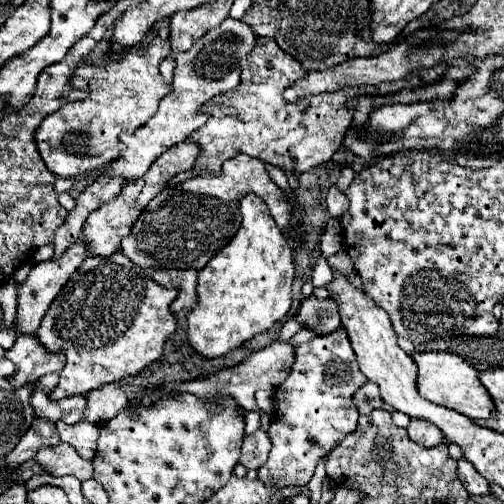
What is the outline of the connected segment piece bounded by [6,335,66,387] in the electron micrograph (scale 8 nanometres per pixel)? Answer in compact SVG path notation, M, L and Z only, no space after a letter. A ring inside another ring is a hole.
M20 335L16 339L16 343L12 345L12 349L6 351L6 357L16 365L16 373L12 375L12 385L20 387L20 385L28 385L34 383L36 379L40 379L46 373L60 373L64 369L64 361L66 357L62 353L48 353L36 339L34 335Z

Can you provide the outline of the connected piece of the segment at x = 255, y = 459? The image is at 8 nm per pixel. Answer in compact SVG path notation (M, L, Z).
M256 431L254 435L248 435L242 443L242 455L240 455L240 463L246 469L258 469L270 453L270 437L266 435L266 431Z

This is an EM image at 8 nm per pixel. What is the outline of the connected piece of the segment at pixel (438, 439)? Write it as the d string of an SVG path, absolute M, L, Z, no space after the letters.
M412 419L408 425L408 437L422 447L434 447L442 443L442 431L426 419Z

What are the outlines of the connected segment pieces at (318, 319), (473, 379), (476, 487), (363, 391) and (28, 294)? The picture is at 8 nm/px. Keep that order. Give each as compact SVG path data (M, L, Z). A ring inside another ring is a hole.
M314 295L302 301L296 319L306 327L316 329L320 335L332 333L340 327L338 305L332 299L318 299Z
M422 351L422 353L412 353L414 363L418 365L418 377L416 377L416 385L418 391L424 399L454 409L470 419L488 419L492 415L496 415L494 403L490 399L490 393L484 389L484 385L478 379L478 371L466 363L464 359L460 359L454 353L448 351Z
M466 459L458 461L458 477L470 495L488 495L490 493L490 483L484 477L480 477L480 473L476 473L476 469L472 469L470 461L466 461Z
M364 383L356 393L354 393L354 405L358 407L360 415L368 415L378 407L384 407L384 401L380 397L378 385L376 383Z
M84 241L74 243L60 259L48 259L42 261L38 265L32 267L28 279L18 285L18 305L16 305L16 333L36 333L36 329L40 327L40 321L44 317L44 313L48 311L50 303L54 301L54 297L60 293L60 289L64 287L64 283L72 277L72 273L78 269L78 265L88 257L88 249Z

